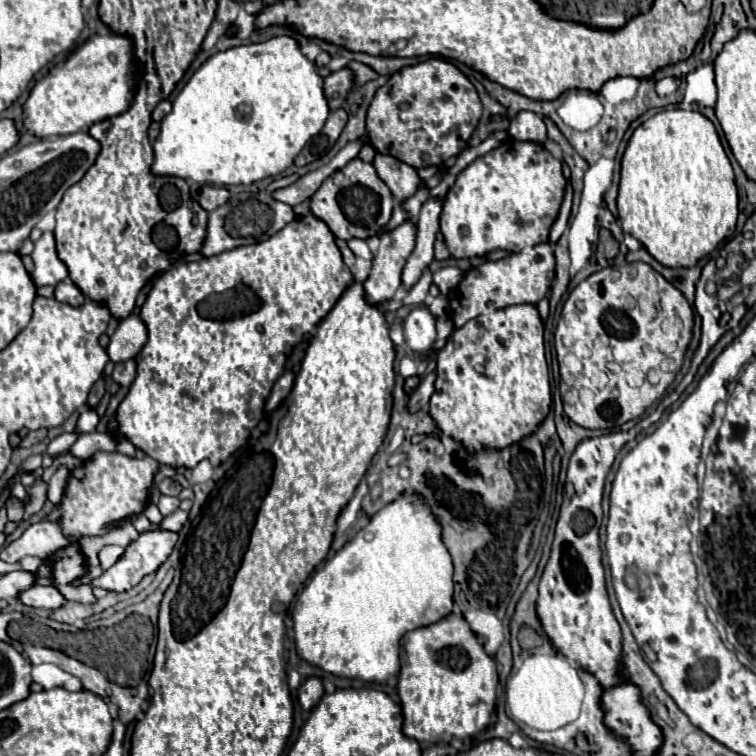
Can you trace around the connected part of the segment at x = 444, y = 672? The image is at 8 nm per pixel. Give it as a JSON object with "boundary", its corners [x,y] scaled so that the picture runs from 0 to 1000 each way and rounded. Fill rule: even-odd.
{"boundary":[[[595,811],[577,824],[540,835],[532,843],[529,877],[526,919],[534,943],[534,972],[550,980],[595,983],[598,975],[624,975],[648,956],[656,930],[659,885],[614,813]]]}

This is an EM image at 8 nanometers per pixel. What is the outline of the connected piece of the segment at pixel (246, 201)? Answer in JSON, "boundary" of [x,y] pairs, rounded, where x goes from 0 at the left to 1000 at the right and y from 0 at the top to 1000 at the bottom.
{"boundary":[[[315,255],[304,261],[302,269],[291,271],[280,282],[275,282],[275,303],[272,303],[272,316],[267,321],[265,335],[270,340],[288,337],[294,332],[304,332],[317,324],[333,324],[352,319],[362,308],[368,308],[373,300],[378,300],[389,290],[389,279],[384,271],[362,266],[357,255]]]}

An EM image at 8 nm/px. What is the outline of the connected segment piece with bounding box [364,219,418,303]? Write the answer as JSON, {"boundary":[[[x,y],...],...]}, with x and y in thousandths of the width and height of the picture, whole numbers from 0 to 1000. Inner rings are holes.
{"boundary":[[[537,290],[524,303],[503,313],[500,335],[492,345],[487,369],[481,372],[484,396],[489,401],[511,401],[524,388],[532,372],[532,356],[550,324],[550,295]]]}

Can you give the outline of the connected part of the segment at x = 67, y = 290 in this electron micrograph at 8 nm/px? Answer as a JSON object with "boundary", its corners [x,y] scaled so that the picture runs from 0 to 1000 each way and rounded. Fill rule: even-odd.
{"boundary":[[[93,372],[77,374],[71,393],[74,393],[77,398],[82,398],[82,401],[90,401],[90,403],[108,403],[108,401],[114,398],[111,388],[108,388],[98,374],[93,374]]]}

